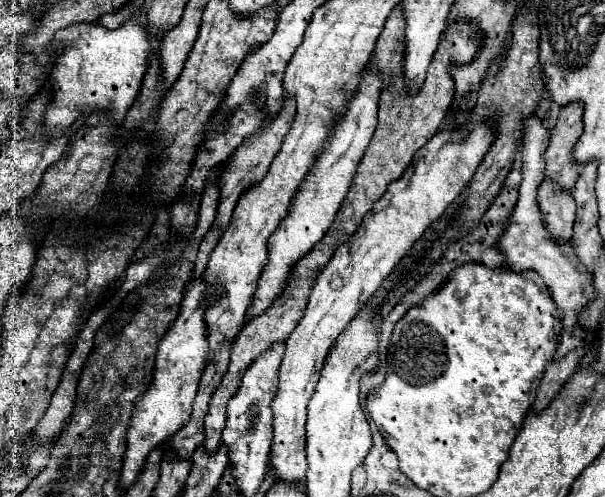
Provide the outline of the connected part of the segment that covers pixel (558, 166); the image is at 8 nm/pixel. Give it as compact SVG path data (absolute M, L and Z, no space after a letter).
M569 104L561 108L545 150L545 178L557 182L563 190L573 190L573 184L579 176L579 166L571 154L577 138L583 132L581 112L581 104Z

